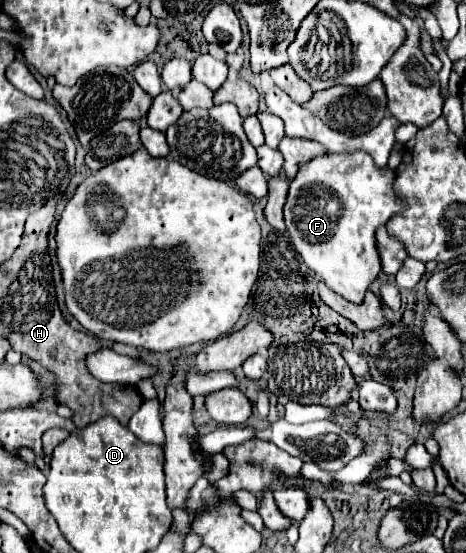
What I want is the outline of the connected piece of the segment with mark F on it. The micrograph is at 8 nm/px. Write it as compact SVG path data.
M366 152L352 154L324 154L306 162L296 178L290 182L288 200L284 204L284 220L288 226L288 234L292 238L294 250L302 256L306 266L316 272L334 292L344 296L346 300L360 304L368 284L380 272L380 258L376 250L374 232L378 226L384 226L390 216L402 212L404 204L394 196L392 190L394 172L386 168L376 168L372 158Z

